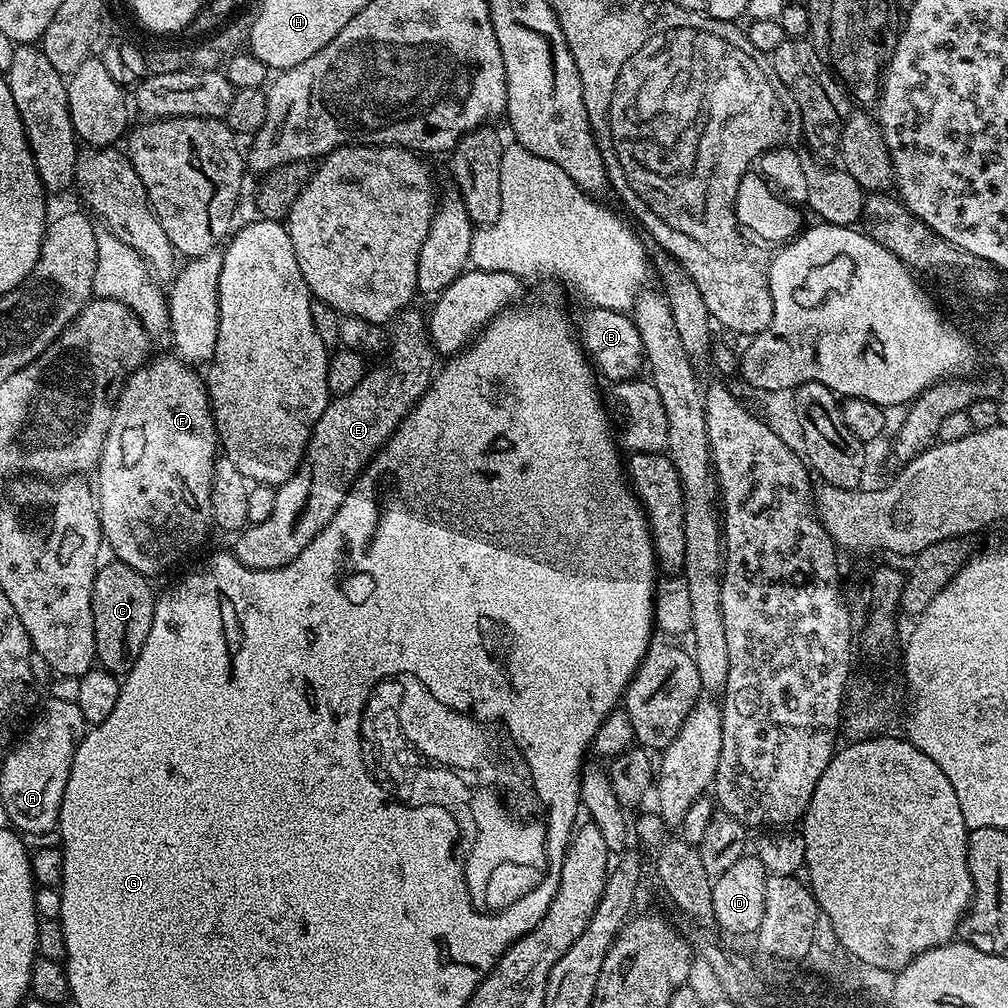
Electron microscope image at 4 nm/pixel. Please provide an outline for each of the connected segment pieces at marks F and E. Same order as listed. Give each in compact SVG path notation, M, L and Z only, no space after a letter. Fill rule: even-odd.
M176 354L170 356L156 356L140 365L135 372L129 375L120 390L120 396L116 399L116 409L112 411L110 430L106 434L106 442L102 446L100 463L96 465L94 473L94 495L98 501L100 513L100 530L103 539L112 547L112 552L119 563L138 570L144 576L155 578L159 572L172 568L183 556L188 556L208 536L208 528L213 527L212 511L210 510L210 494L212 493L212 471L216 469L218 459L218 437L216 434L216 423L212 417L212 410L208 402L208 390L206 380L200 376L191 363L180 358Z
M405 310L391 321L386 355L383 357L385 360L377 368L369 367L365 371L362 382L358 382L358 386L354 386L354 390L350 390L350 394L332 396L329 399L326 410L322 410L322 418L318 418L318 422L310 434L298 470L286 483L276 488L274 510L270 514L270 518L266 518L266 522L248 524L235 537L237 540L234 555L238 558L238 562L242 562L242 566L254 570L274 570L294 562L294 558L298 558L298 554L302 554L302 550L306 550L306 546L310 546L310 542L314 542L318 533L328 525L330 518L334 518L334 514L338 510L338 506L342 506L350 486L360 477L360 471L387 444L396 427L404 421L416 401L430 387L438 368L438 360L436 364L438 353L433 348L432 340L428 336L428 321L425 313L412 311Z

